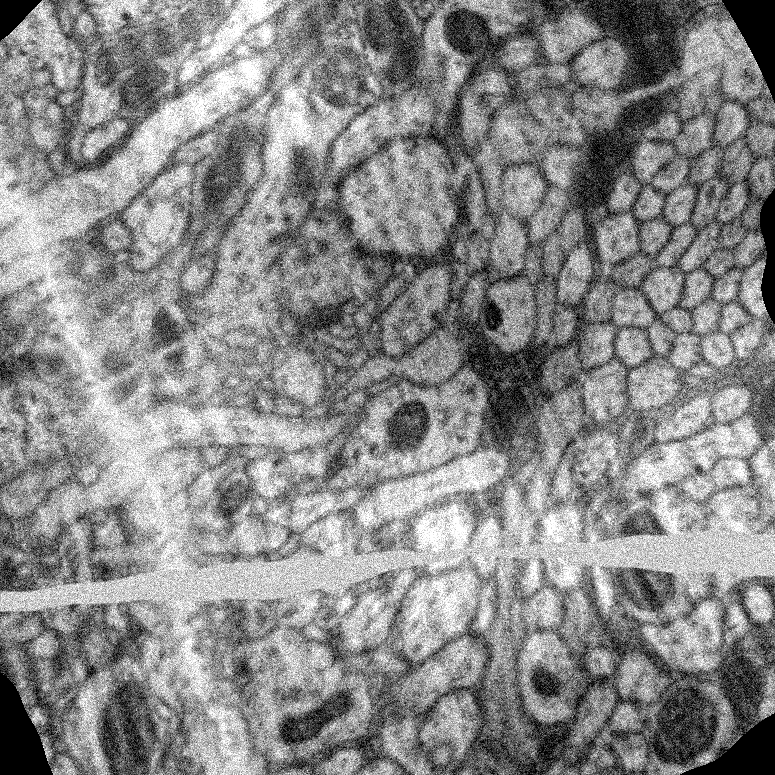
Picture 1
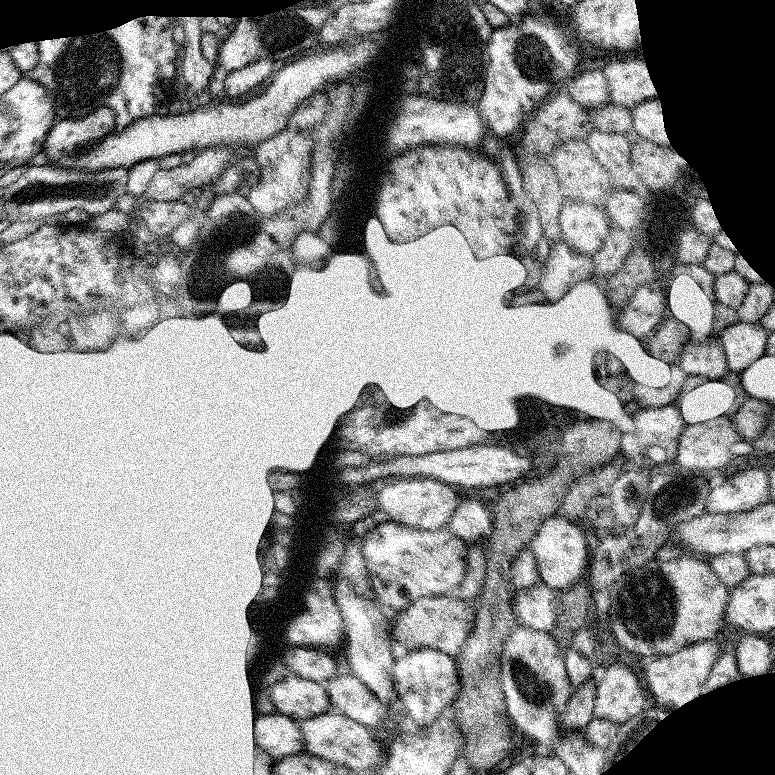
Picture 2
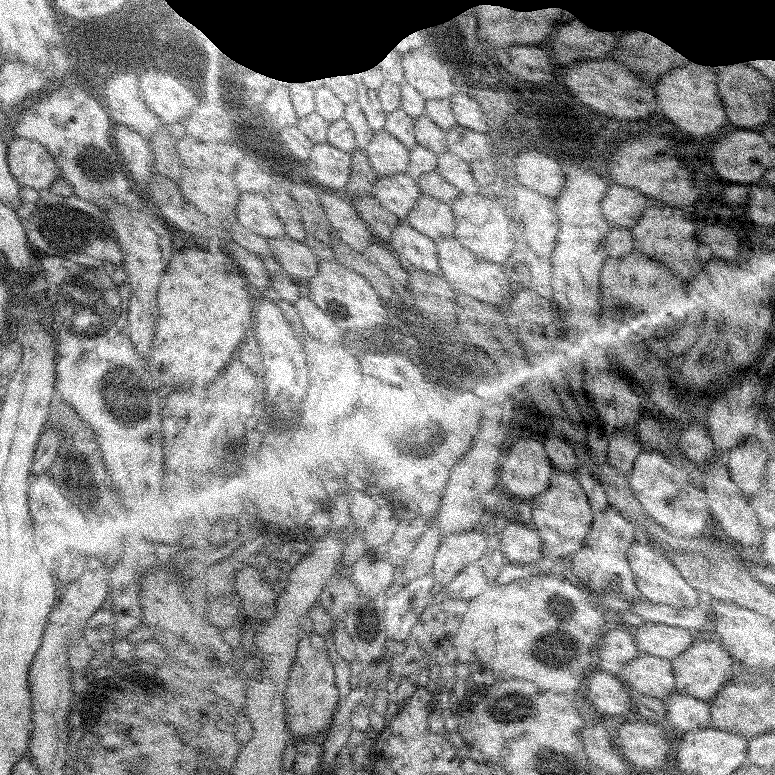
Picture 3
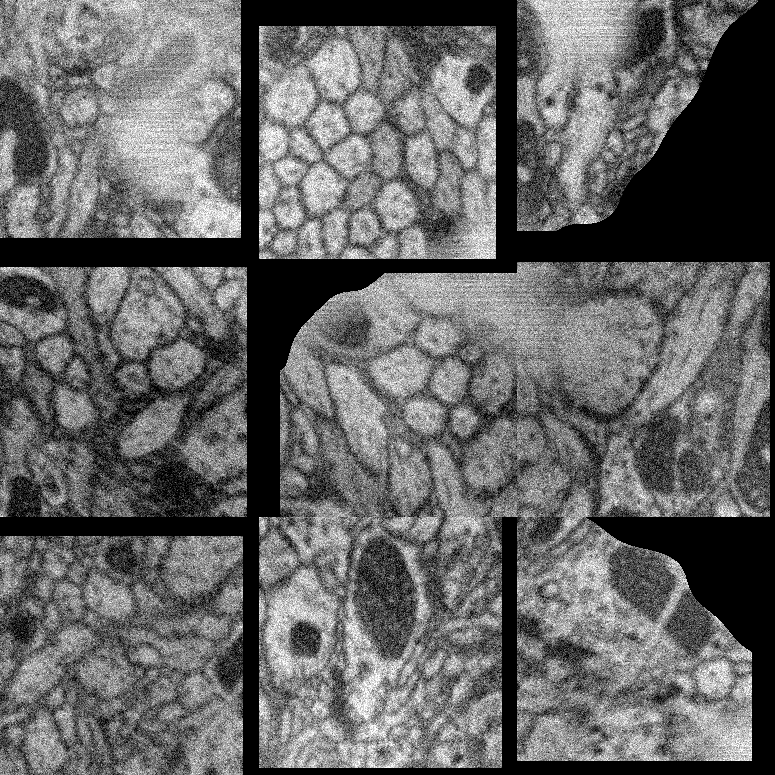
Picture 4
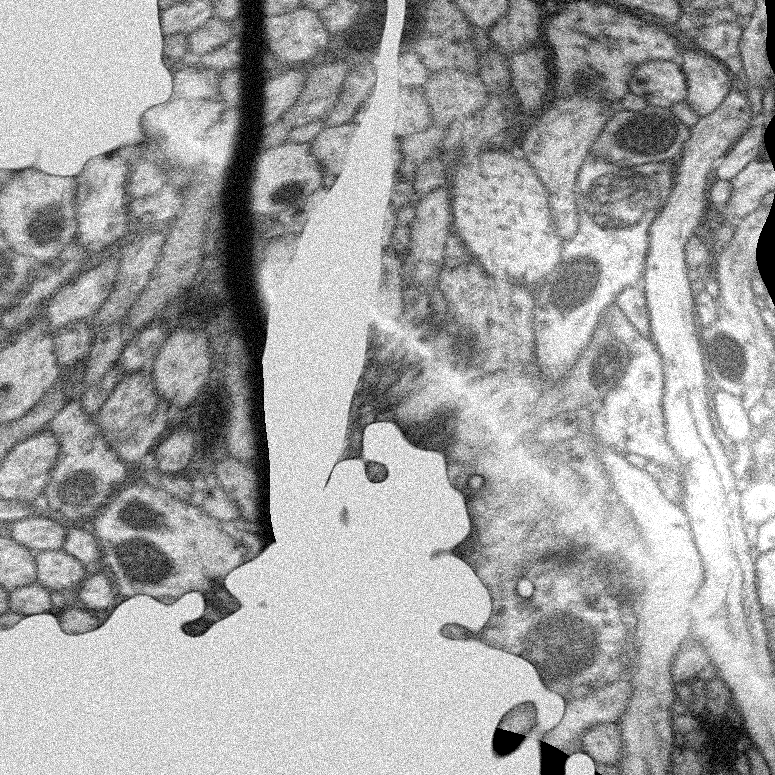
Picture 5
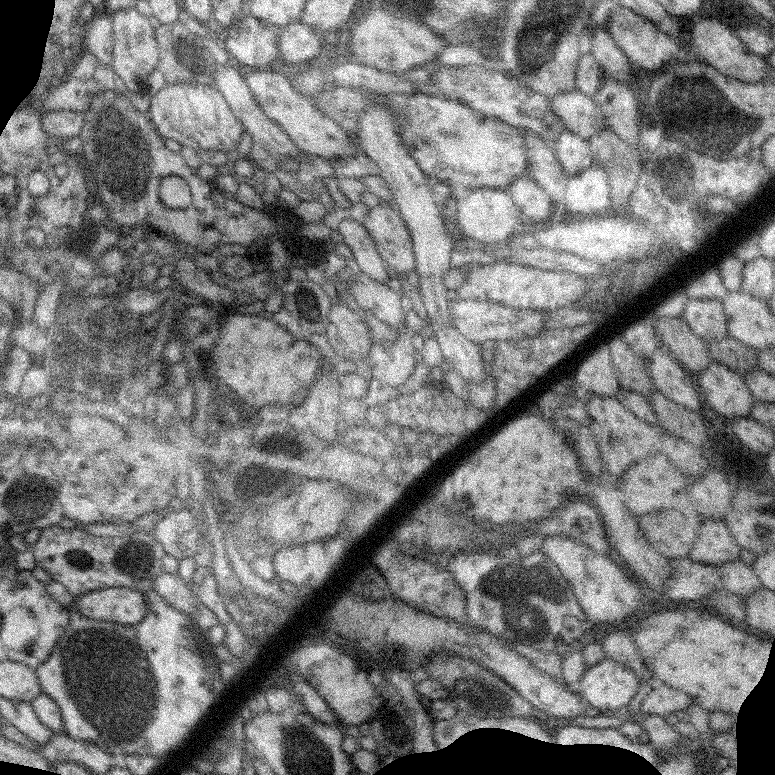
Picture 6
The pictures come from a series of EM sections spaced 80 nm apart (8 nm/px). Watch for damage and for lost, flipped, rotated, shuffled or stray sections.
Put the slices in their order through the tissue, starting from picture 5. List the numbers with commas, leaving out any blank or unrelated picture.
5, 3, 1, 2, 4, 6

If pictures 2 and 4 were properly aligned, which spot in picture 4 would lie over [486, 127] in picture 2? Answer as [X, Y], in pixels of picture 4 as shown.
[619, 440]

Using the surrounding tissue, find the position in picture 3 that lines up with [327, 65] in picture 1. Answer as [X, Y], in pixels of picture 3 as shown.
[74, 311]

